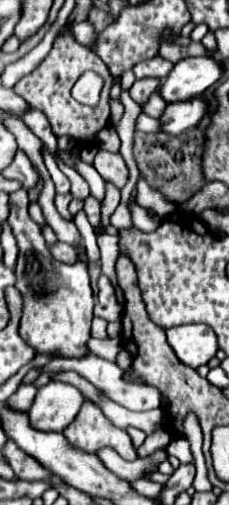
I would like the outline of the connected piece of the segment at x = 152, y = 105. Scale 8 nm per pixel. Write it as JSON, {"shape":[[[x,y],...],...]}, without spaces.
{"shape":[[[154,93],[146,103],[140,105],[142,113],[146,113],[146,115],[150,115],[150,117],[160,117],[164,107],[166,107],[166,103],[162,103],[162,97],[160,97],[158,93]]]}

